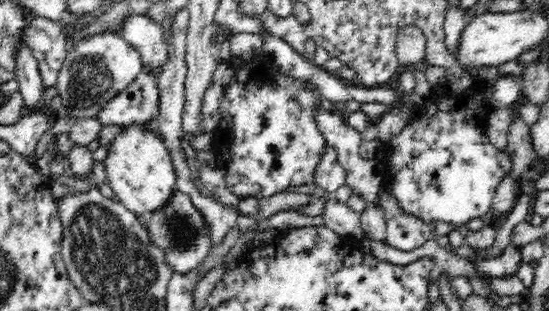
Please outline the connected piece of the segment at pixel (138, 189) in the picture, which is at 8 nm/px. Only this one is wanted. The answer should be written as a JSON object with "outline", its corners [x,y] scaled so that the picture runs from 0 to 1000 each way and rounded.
{"outline":[[[235,399],[206,444],[189,511],[193,585],[208,617],[208,637],[242,688],[293,675],[321,611],[322,563],[308,479],[297,447],[266,415],[262,399]]]}

